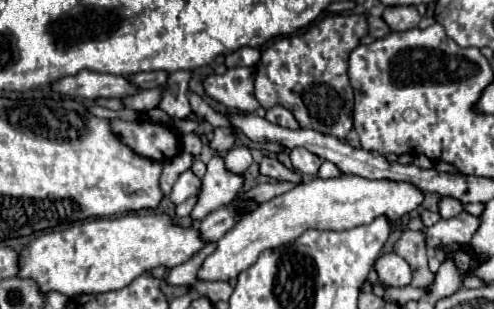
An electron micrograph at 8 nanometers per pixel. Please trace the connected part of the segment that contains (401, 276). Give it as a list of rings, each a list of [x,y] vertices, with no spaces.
[[[385,253],[375,261],[377,277],[387,287],[407,287],[411,285],[411,267],[397,253]]]

